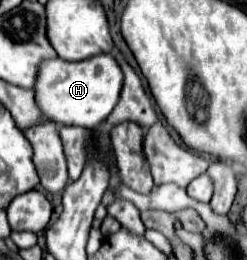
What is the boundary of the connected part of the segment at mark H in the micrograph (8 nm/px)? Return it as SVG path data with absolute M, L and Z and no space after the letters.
M100 54L80 62L66 62L60 58L44 60L40 64L38 82L34 90L36 90L38 108L48 120L54 120L58 126L74 124L94 130L116 108L120 100L122 84L124 84L124 74L118 60L112 54Z

